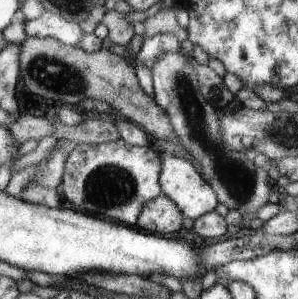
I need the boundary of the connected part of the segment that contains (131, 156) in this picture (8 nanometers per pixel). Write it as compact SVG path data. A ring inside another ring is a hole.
M121 138L96 145L73 145L64 164L63 196L81 212L133 227L143 204L162 194L159 184L162 157L154 146L141 148Z

